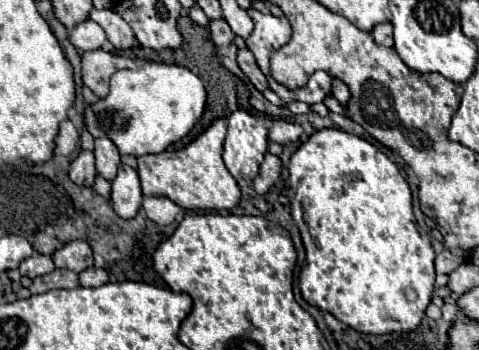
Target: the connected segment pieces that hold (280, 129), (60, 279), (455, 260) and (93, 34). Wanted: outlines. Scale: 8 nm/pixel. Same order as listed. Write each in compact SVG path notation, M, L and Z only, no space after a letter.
M273 120L273 126L269 128L267 138L269 138L271 142L277 142L277 144L291 144L291 142L295 142L301 134L303 134L301 126L293 124L293 122L285 122L285 120Z
M53 270L51 274L43 276L47 288L77 288L79 280L77 274L71 270Z
M443 250L441 254L437 254L437 258L435 258L435 270L437 270L437 274L449 274L451 270L455 270L455 266L459 266L463 260L459 258L459 256L455 256L455 254L451 254L451 250Z
M85 20L81 24L77 24L71 32L69 32L69 42L81 50L81 52L87 52L87 50L97 50L103 46L105 42L105 32L103 28L93 22L93 20Z

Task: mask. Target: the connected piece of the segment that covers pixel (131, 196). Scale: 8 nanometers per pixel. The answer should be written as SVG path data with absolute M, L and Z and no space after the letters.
M121 164L117 178L111 182L111 204L121 218L133 218L141 208L139 176L131 166Z

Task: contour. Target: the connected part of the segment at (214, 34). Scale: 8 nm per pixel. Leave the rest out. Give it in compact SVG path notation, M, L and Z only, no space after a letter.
M223 18L211 20L211 22L209 22L209 30L211 30L211 38L213 38L213 42L215 42L217 46L227 46L227 44L231 44L233 38L235 38L235 34L231 32L229 24L227 24Z

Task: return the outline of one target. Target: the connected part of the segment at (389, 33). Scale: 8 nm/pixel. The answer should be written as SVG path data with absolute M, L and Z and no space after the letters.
M383 22L371 30L373 38L381 46L393 46L393 26L389 22Z

